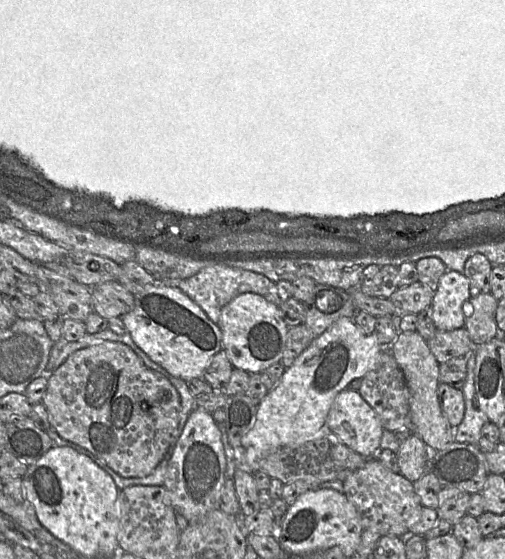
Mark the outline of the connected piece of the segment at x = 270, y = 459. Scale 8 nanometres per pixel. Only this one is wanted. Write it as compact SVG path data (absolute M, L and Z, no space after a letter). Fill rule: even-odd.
M326 425L311 440L299 446L278 448L254 461L245 461L242 450L236 450L236 468L251 474L264 472L270 478L278 479L283 484L303 481L308 485L318 486L327 481L343 482L350 473L361 468L366 461L366 458L344 445Z

